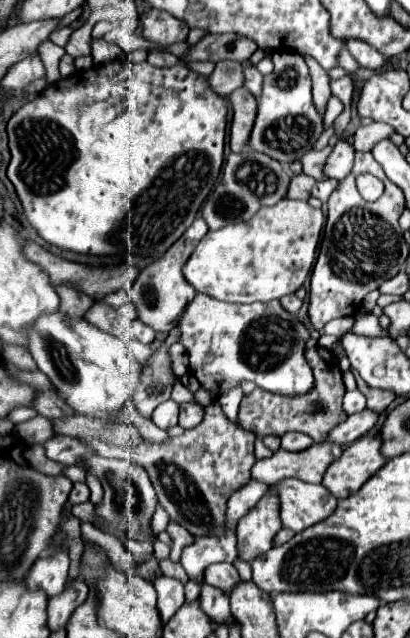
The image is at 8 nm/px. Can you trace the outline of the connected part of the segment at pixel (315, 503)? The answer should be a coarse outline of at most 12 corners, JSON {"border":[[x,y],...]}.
{"border":[[323,484],[269,486],[283,528],[301,532],[335,510]]}

